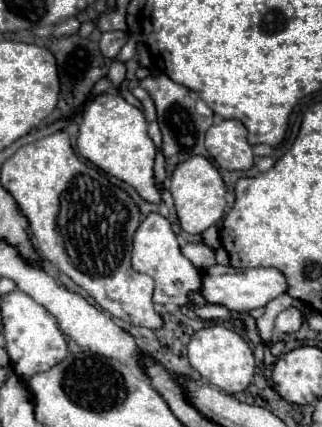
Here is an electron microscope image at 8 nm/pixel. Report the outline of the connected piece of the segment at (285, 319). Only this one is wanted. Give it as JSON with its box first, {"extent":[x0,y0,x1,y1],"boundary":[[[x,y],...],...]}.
{"extent":[275,308,303,334],"boundary":[[[287,308],[275,318],[275,332],[281,332],[281,334],[297,332],[301,324],[303,324],[303,314],[297,308]]]}

